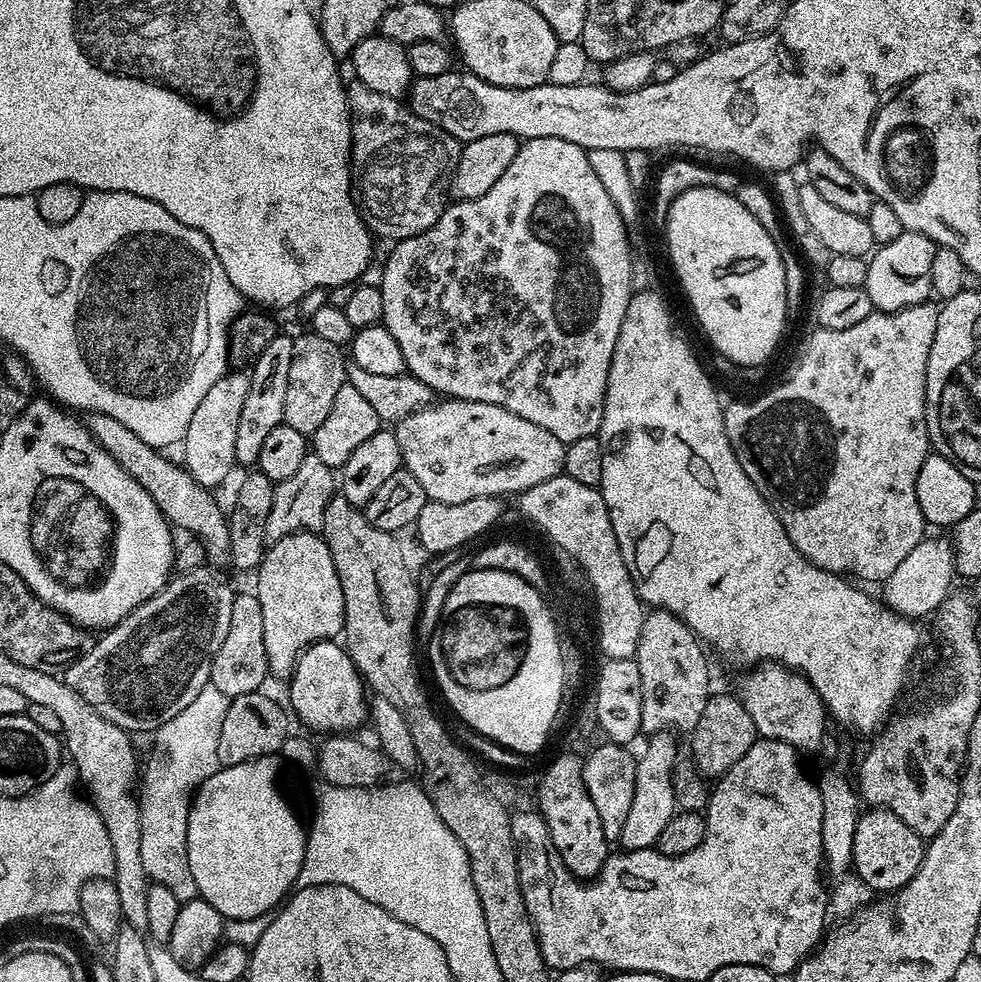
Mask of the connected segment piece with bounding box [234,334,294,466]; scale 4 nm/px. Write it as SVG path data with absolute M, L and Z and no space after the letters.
M278 334L262 350L262 354L257 356L250 368L250 390L246 393L246 403L242 405L242 415L238 422L238 435L234 442L234 454L237 465L255 465L258 454L262 451L262 446L266 437L270 435L270 430L274 426L284 423L284 411L286 410L286 382L290 382L290 358L294 358L293 337Z

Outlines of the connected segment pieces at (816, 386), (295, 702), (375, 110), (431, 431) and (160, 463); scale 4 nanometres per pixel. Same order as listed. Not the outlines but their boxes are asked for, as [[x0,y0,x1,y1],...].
[[724,302,940,582],[287,640,370,734],[347,82,462,242],[394,398,566,504],[82,412,232,570]]

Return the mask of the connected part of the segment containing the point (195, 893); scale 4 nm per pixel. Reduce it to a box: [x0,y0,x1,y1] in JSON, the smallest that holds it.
[138,682,229,902]

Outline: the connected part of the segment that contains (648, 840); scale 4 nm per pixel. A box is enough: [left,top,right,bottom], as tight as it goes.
[618,732,678,851]

